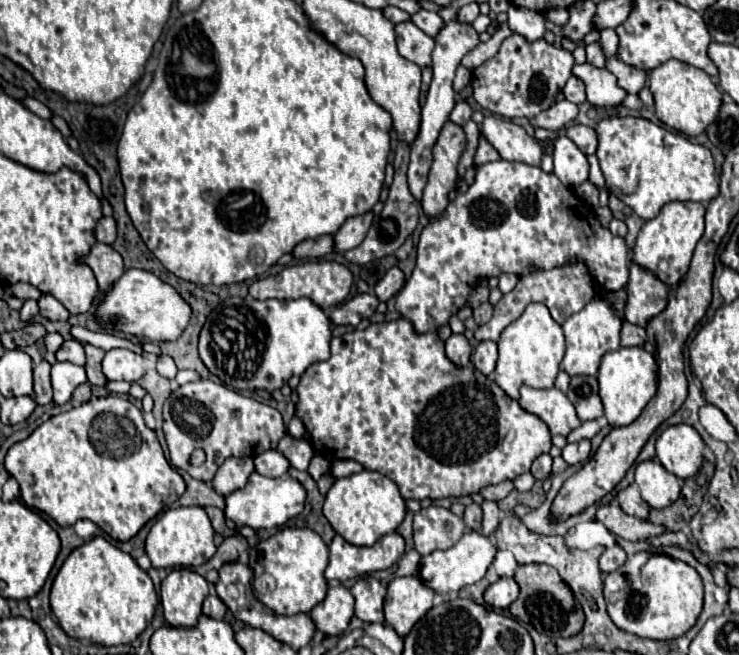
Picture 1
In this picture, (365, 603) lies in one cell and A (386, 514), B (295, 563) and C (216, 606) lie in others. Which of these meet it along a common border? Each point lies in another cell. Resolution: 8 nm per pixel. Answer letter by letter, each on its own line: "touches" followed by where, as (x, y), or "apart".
A: apart
B: apart
C: apart

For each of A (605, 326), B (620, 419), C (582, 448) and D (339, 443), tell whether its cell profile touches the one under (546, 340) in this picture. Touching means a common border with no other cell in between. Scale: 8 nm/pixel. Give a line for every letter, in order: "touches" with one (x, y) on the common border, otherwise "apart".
A: touches (564, 346)
B: apart
C: apart
D: touches (503, 390)

